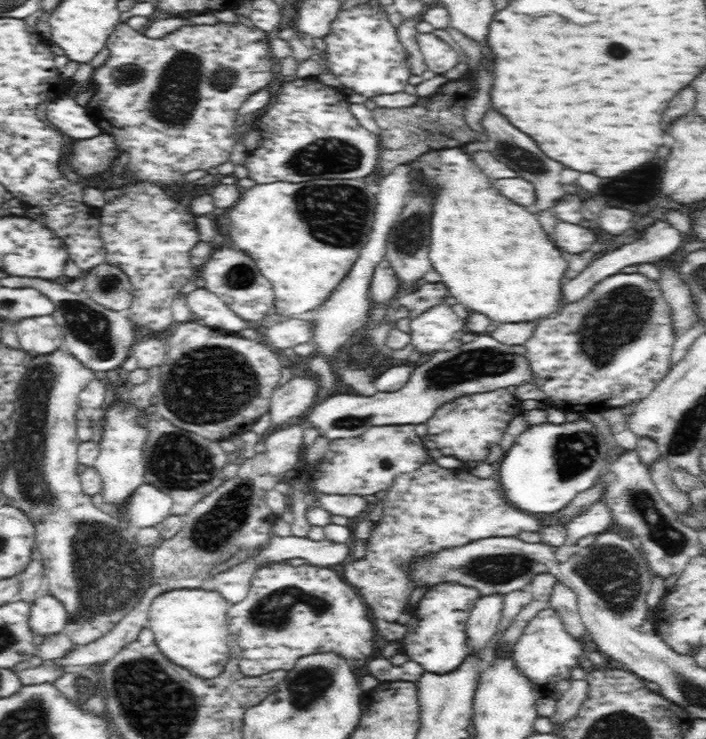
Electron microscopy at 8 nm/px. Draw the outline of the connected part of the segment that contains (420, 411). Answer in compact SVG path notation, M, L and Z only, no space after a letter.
M477 334L476 340L472 342L452 344L444 350L450 352L432 353L424 364L413 368L406 386L396 392L375 392L370 396L338 394L319 400L312 407L314 412L310 414L310 424L318 428L320 435L329 439L352 438L356 434L364 434L368 426L424 424L434 416L440 406L468 394L490 392L525 383L533 384L530 382L534 380L532 373L523 355L516 354L512 346L498 342L489 334Z

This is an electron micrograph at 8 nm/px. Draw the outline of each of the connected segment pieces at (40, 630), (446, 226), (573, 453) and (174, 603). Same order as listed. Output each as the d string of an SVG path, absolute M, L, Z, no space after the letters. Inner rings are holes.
M48 593L35 597L29 616L32 631L39 636L50 636L62 632L67 623L67 610L60 599Z
M460 147L436 149L417 158L417 185L436 182L440 206L432 216L429 257L449 295L468 312L480 312L494 324L518 324L552 318L565 306L562 284L568 262L544 232L536 214L498 194Z
M580 420L562 426L546 422L522 432L498 466L500 476L496 479L506 494L506 500L531 515L556 514L580 492L594 487L606 468L608 452L606 443L594 428L589 422Z
M204 587L170 590L151 600L147 627L153 632L157 648L172 665L187 670L195 678L210 680L210 678L220 676L226 670L224 666L228 664L226 656L230 652L230 648L228 648L230 642L226 639L229 635L226 611L229 605L219 594Z

